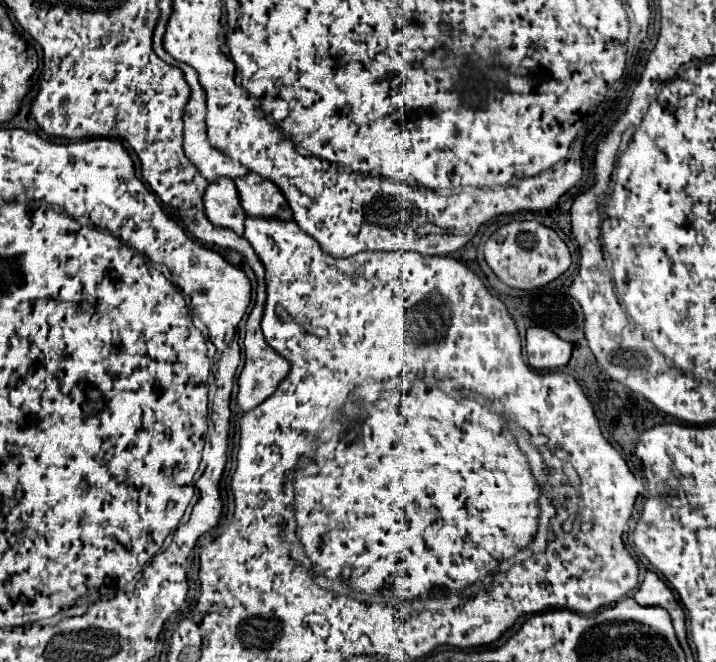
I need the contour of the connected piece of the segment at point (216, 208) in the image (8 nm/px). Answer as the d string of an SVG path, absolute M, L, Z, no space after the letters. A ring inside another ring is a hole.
M229 178L211 182L203 196L207 218L213 226L231 228L237 236L245 232L247 214L241 208L241 198L237 196L237 186Z

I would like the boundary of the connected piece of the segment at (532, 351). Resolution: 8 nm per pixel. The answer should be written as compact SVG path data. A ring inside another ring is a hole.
M531 326L527 330L527 362L535 370L553 372L563 368L571 358L571 344L553 336L551 330Z

